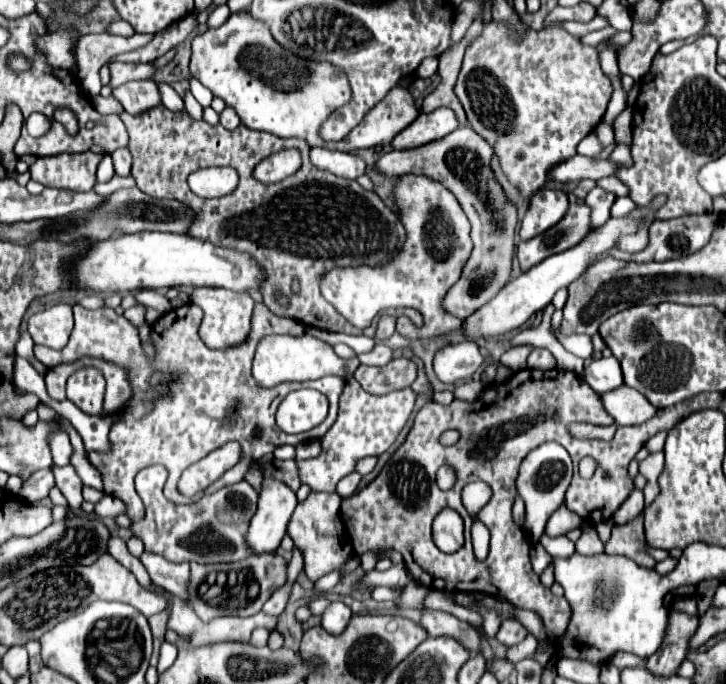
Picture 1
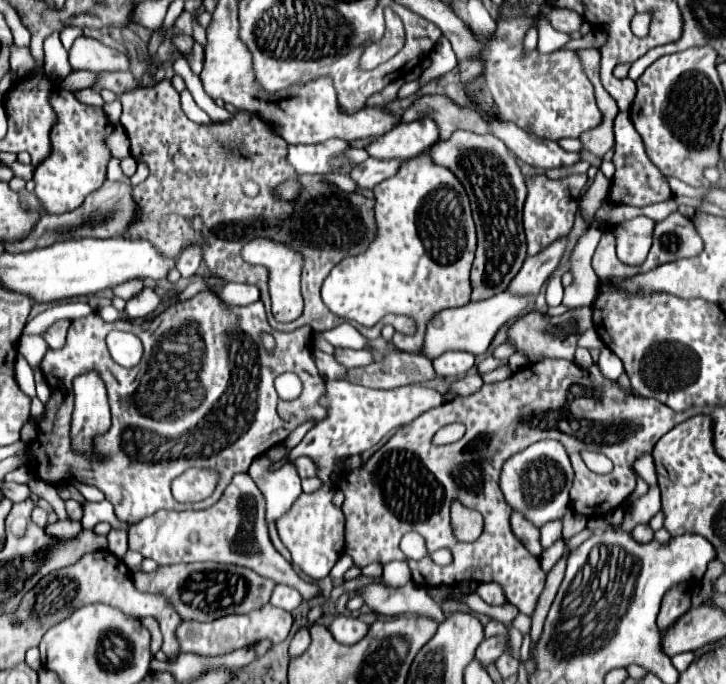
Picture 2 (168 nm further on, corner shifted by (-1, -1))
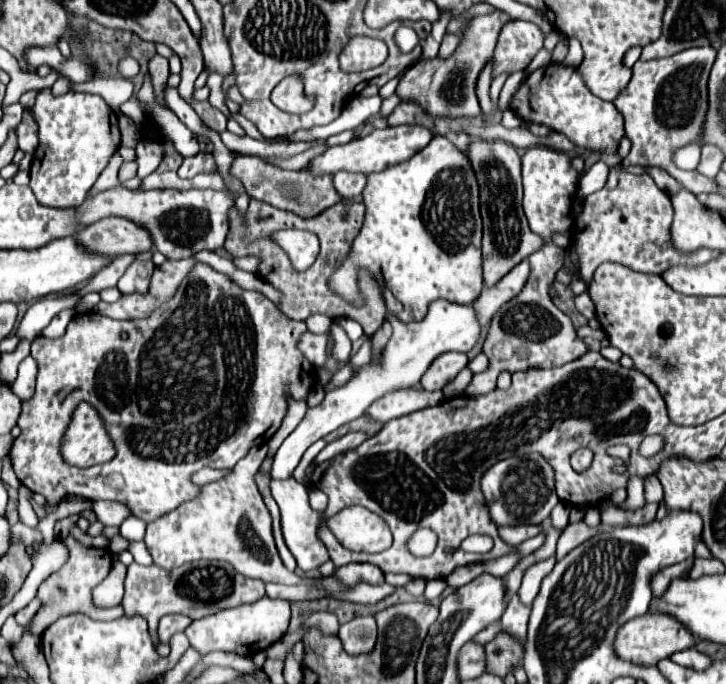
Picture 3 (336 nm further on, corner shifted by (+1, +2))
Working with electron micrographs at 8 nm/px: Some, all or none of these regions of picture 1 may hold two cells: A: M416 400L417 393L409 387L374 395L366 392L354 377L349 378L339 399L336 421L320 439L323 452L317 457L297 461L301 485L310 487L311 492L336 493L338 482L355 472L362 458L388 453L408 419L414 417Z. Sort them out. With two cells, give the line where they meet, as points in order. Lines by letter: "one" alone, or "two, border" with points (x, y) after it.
A: one

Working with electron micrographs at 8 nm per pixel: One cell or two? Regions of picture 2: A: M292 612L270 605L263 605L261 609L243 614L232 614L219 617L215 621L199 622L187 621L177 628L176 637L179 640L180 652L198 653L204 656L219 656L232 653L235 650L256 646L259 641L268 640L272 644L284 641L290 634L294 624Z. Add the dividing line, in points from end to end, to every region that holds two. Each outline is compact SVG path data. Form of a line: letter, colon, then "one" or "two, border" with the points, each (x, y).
A: one

